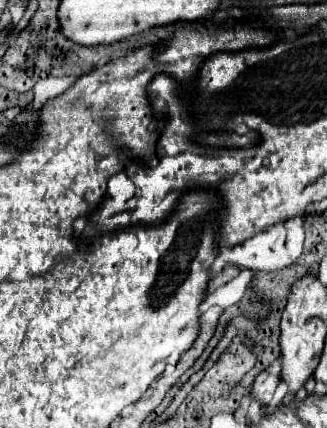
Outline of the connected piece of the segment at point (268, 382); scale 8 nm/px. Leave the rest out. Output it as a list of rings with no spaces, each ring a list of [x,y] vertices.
[[[263,371],[263,373],[257,375],[257,379],[255,379],[255,383],[253,383],[251,391],[249,391],[249,397],[259,401],[265,407],[271,401],[273,391],[275,391],[277,385],[279,385],[279,377],[271,375],[269,371]]]

